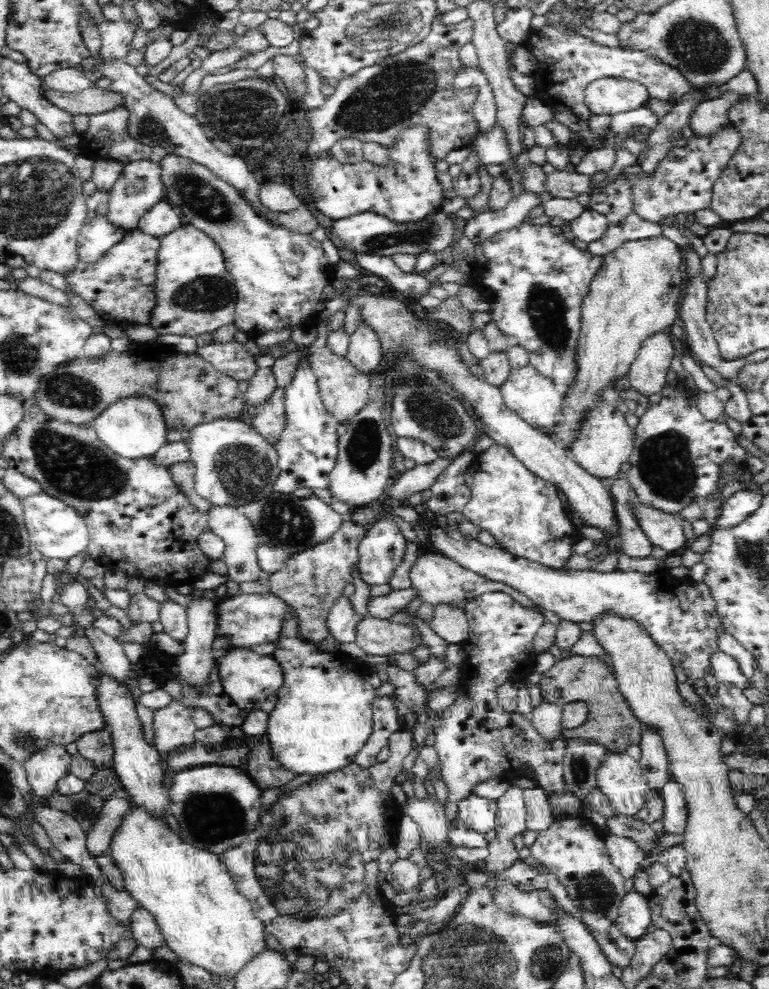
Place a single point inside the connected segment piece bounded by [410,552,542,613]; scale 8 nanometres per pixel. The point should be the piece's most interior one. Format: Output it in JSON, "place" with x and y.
{"place":[439,580]}

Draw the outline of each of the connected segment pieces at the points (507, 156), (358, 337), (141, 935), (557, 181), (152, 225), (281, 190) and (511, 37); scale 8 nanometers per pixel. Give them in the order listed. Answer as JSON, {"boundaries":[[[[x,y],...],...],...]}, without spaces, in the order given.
{"boundaries":[[[[498,122],[494,128],[490,128],[488,133],[484,135],[478,134],[471,146],[477,149],[481,162],[484,165],[502,165],[512,160],[512,153],[510,153],[510,145],[508,145],[506,133],[498,125]]],[[[358,323],[356,330],[351,334],[350,344],[346,357],[360,373],[374,372],[382,359],[382,345],[375,336],[370,325]]],[[[138,907],[130,918],[132,937],[137,944],[142,944],[151,952],[159,946],[164,946],[164,935],[155,921],[154,915],[149,910]]],[[[556,170],[546,175],[546,189],[552,197],[575,199],[579,194],[591,190],[590,178],[592,175]]],[[[160,200],[139,221],[139,229],[146,234],[161,239],[170,234],[176,228],[182,227],[182,215],[180,211],[165,200]]],[[[266,180],[258,189],[259,203],[272,214],[288,213],[304,206],[290,184]]],[[[509,8],[504,21],[497,24],[497,31],[510,46],[526,45],[532,29],[532,16],[534,13],[530,9]]]]}

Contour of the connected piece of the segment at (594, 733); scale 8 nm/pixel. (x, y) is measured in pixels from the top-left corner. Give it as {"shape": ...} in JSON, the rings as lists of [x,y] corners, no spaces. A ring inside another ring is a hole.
{"shape":[[[572,655],[565,659],[556,661],[554,665],[547,671],[543,672],[538,686],[542,691],[544,702],[554,705],[566,705],[574,702],[584,702],[587,704],[588,718],[586,722],[578,726],[577,729],[563,730],[564,738],[585,738],[585,740],[593,739],[605,746],[610,752],[624,752],[628,746],[639,744],[642,738],[642,723],[636,718],[632,709],[628,707],[626,698],[620,693],[615,673],[612,668],[596,656]]]}

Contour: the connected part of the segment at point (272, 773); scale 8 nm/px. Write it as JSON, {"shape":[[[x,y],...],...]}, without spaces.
{"shape":[[[266,734],[255,739],[248,762],[243,766],[262,790],[283,787],[296,776],[290,770],[282,769],[282,765],[274,760],[274,753],[270,752],[267,742]]]}

